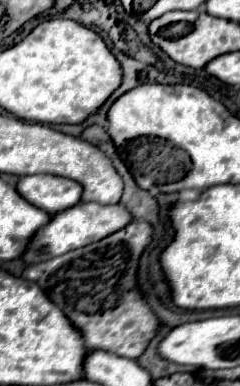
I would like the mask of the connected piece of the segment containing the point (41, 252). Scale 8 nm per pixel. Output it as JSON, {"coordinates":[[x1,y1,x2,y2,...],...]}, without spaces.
{"coordinates":[[81,202,65,212,59,212,53,216,53,220,41,228,37,232,37,236,33,238,33,244,27,248,27,252,23,254,23,262,27,264,39,264,39,262,45,262,45,260,51,260,55,256,61,256,65,252,71,252,71,250,77,250,77,248,83,248,91,242,99,242,101,238,125,228,129,222,133,220,131,212,121,206,121,204,113,204,113,206,101,206,97,202]]}

